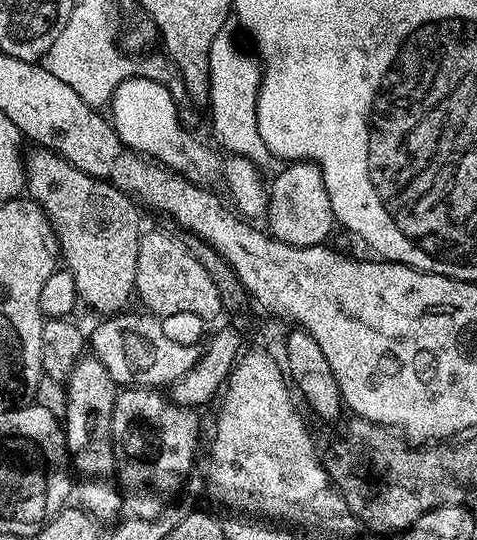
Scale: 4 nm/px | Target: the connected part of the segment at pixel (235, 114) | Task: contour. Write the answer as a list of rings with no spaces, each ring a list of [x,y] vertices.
[[[223,29],[213,40],[213,48],[209,52],[209,68],[211,69],[211,92],[209,95],[209,107],[211,106],[211,134],[220,142],[228,155],[247,158],[260,174],[274,176],[283,171],[284,159],[277,157],[272,150],[261,140],[261,132],[257,128],[257,96],[259,95],[259,80],[261,77],[261,63],[254,53],[245,51],[239,47],[239,42],[230,34],[230,29]]]

